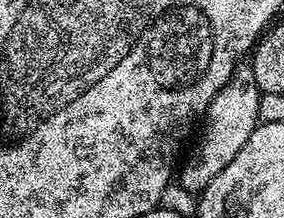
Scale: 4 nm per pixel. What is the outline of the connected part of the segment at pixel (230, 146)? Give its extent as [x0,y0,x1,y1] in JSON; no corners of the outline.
[177,66,261,193]

